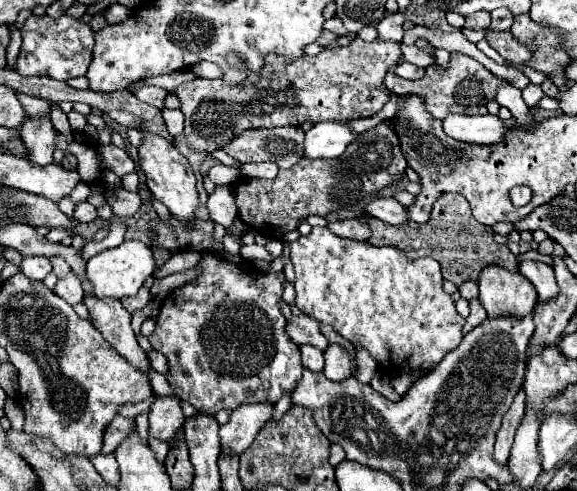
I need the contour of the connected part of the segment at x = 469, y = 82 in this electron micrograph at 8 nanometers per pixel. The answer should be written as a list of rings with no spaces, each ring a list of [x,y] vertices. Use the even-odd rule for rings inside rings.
[[[451,53],[449,65],[443,69],[439,65],[429,65],[423,79],[417,81],[407,81],[397,77],[393,71],[389,71],[385,75],[385,87],[397,95],[409,95],[409,93],[417,93],[423,95],[427,111],[433,113],[433,117],[437,119],[445,119],[447,113],[465,113],[465,115],[485,115],[487,113],[487,103],[491,99],[495,99],[497,89],[505,83],[505,79],[499,79],[495,75],[491,75],[489,69],[485,69],[481,63],[477,63],[475,59],[463,55],[463,53]]]

